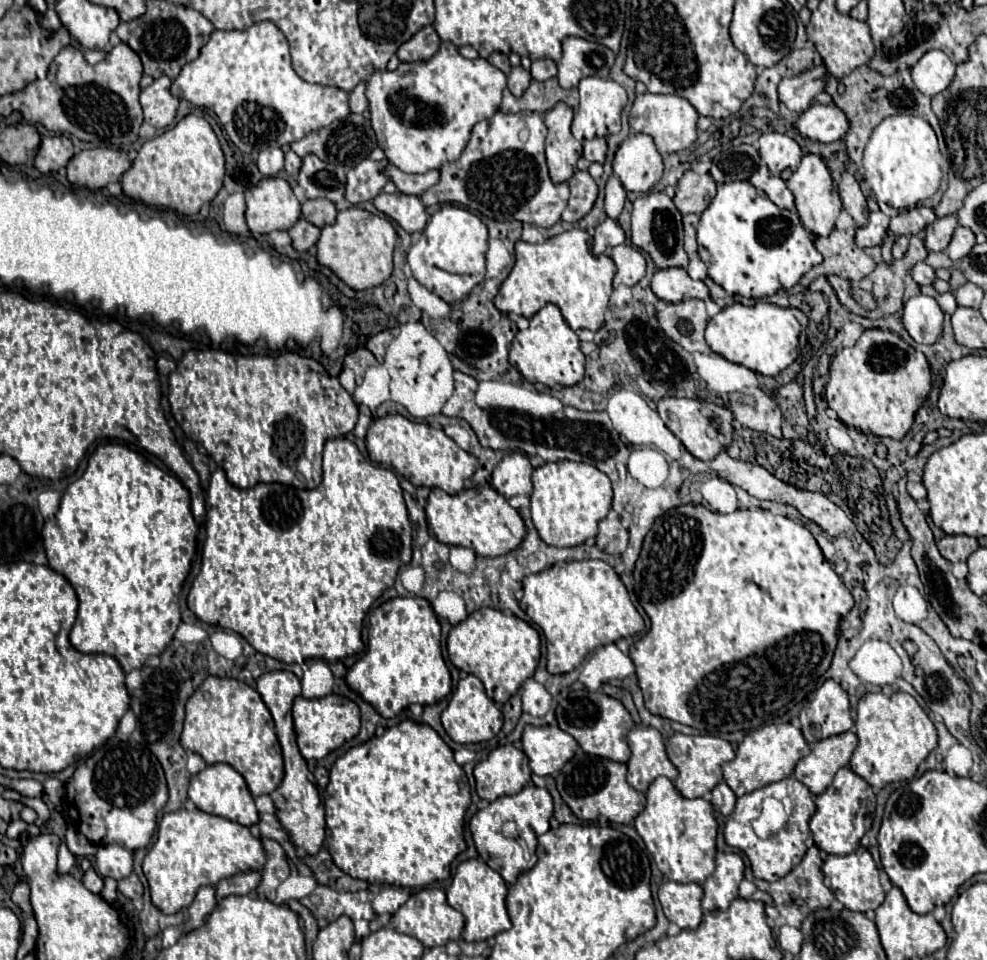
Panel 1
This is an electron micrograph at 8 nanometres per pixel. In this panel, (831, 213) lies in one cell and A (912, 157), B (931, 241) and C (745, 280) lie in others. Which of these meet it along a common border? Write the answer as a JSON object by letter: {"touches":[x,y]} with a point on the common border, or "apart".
{"A":"apart","B":"apart","C":{"touches":[803,224]}}

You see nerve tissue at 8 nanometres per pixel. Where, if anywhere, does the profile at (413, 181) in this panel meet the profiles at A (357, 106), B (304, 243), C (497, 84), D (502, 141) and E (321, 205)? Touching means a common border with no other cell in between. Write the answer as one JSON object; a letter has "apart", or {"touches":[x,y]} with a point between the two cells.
{"A":"apart","B":"apart","C":{"touches":[407,172]},"D":{"touches":[433,184]},"E":"apart"}

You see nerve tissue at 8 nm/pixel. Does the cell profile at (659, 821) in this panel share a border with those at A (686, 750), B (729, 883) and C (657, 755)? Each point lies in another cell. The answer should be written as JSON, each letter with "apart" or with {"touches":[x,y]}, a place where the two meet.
{"A":{"touches":[686,797]},"B":{"touches":[713,870]},"C":{"touches":[658,777]}}

